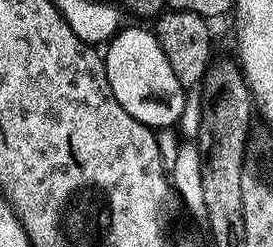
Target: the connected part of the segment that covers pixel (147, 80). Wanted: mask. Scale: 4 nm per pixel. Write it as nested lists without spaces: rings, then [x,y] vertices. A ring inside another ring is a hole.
[[[126,28],[111,38],[103,56],[110,89],[117,102],[148,128],[174,127],[183,116],[187,90],[177,81],[169,58],[165,57],[154,33],[150,29]]]

